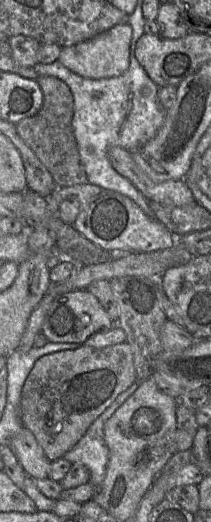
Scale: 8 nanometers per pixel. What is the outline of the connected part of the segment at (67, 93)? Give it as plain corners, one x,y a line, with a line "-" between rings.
40,76
37,82
43,93
42,107
37,114
18,122
17,131
51,173
58,187
86,184
88,183
87,175
80,160
72,125
73,94
64,81
53,76

